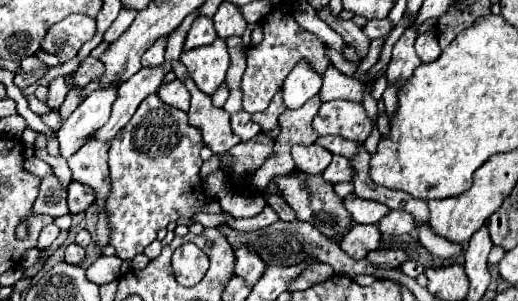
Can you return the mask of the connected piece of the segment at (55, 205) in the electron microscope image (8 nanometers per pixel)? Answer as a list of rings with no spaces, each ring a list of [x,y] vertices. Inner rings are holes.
[[[44,176],[40,184],[40,194],[32,208],[32,214],[48,214],[52,218],[68,214],[66,190],[56,176]],[[44,200],[44,202],[42,202]]]

